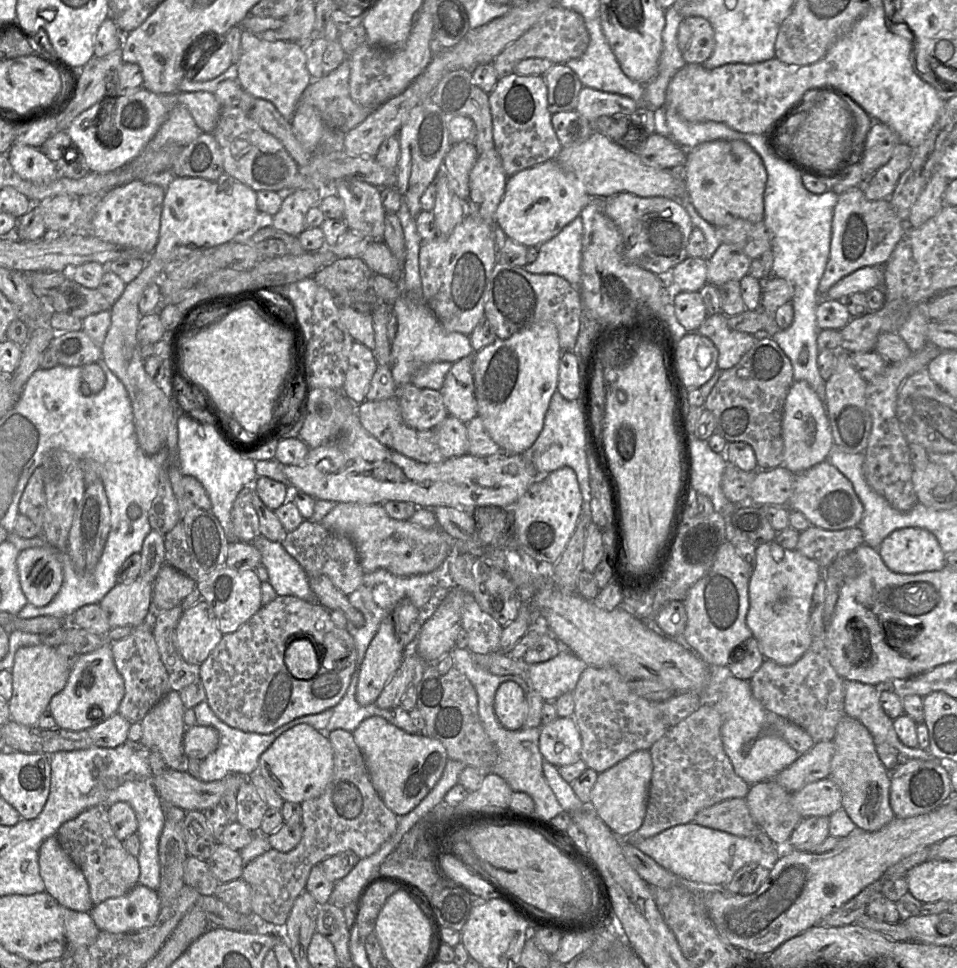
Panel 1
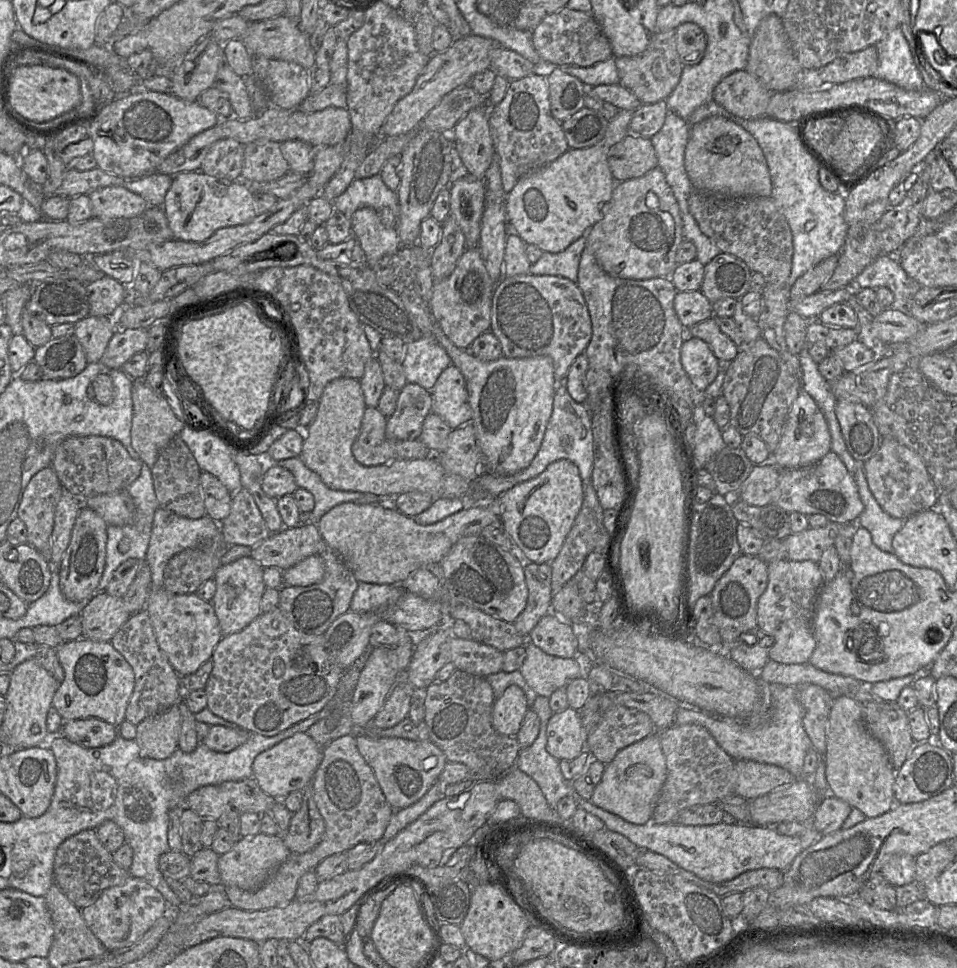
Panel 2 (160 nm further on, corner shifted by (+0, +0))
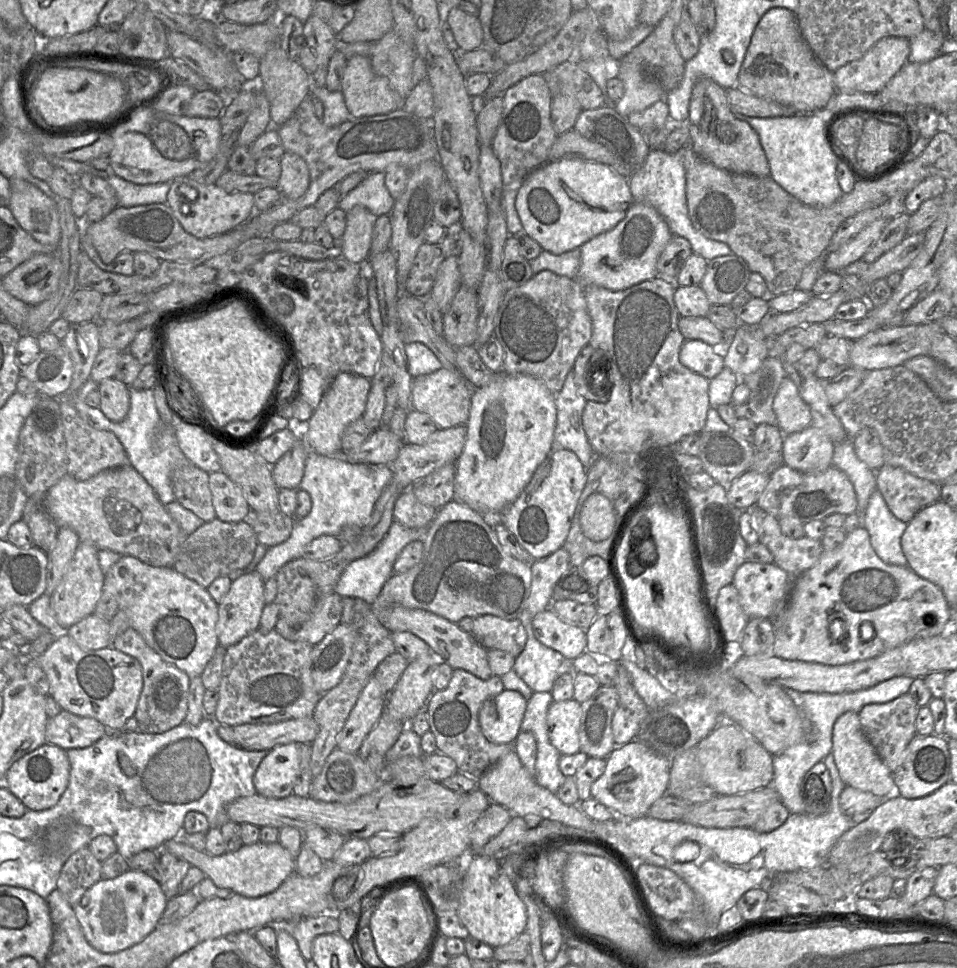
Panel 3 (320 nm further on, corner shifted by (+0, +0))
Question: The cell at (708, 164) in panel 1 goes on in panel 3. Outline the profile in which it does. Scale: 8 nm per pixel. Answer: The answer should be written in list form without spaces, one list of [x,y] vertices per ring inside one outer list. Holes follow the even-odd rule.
[[[711,78],[696,81],[689,108],[690,145],[697,155],[714,166],[734,173],[770,176],[770,167],[758,134],[731,112],[726,90]]]

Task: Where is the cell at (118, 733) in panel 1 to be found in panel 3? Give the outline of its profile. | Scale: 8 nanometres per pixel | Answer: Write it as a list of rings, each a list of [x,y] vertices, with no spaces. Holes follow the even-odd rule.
[[[62,710],[46,724],[46,742],[63,750],[86,748],[100,740],[109,731],[98,720],[78,716]]]

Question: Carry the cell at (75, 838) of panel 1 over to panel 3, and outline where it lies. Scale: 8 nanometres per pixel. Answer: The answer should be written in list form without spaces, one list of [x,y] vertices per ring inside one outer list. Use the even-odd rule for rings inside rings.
[[[83,847],[63,865],[57,889],[71,906],[75,906],[84,893],[101,879],[102,862],[95,858],[89,847]]]

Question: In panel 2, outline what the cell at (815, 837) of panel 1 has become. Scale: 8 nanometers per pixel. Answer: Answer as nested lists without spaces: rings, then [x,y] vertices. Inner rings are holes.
[[[828,794],[818,800],[811,825],[821,836],[831,834],[841,829],[851,810],[848,803]]]

